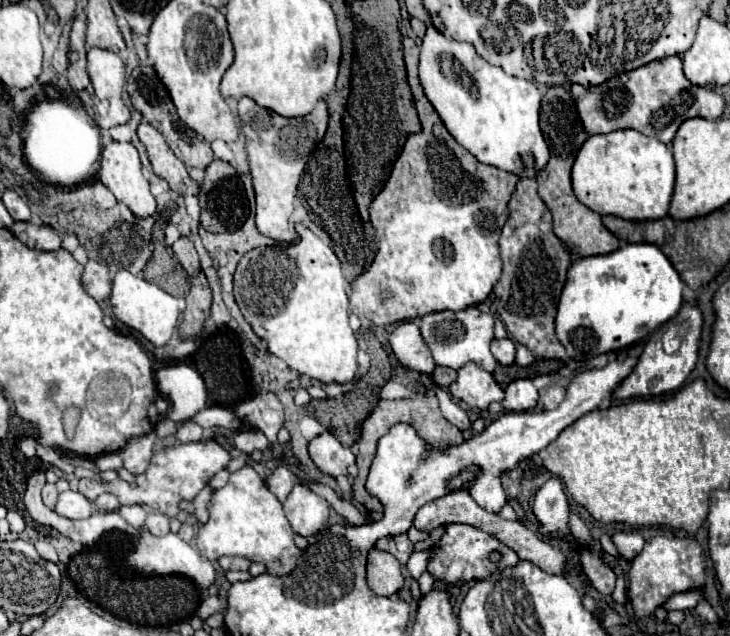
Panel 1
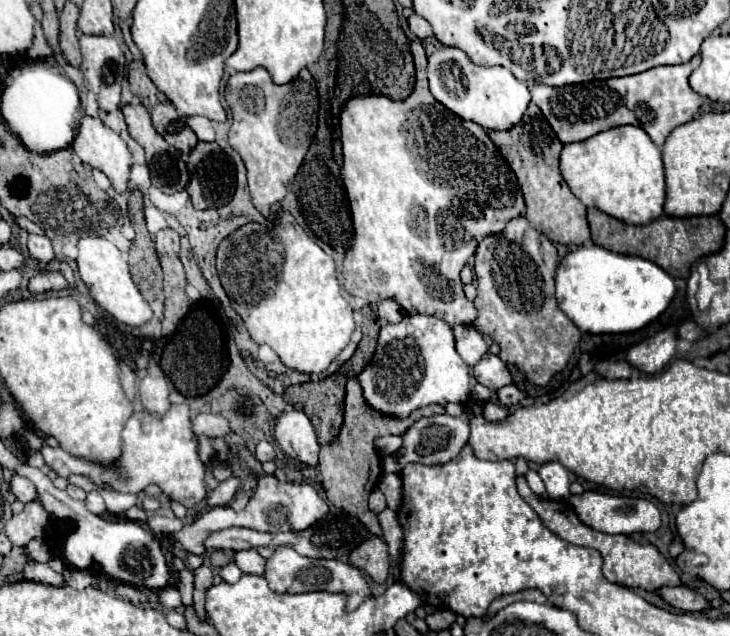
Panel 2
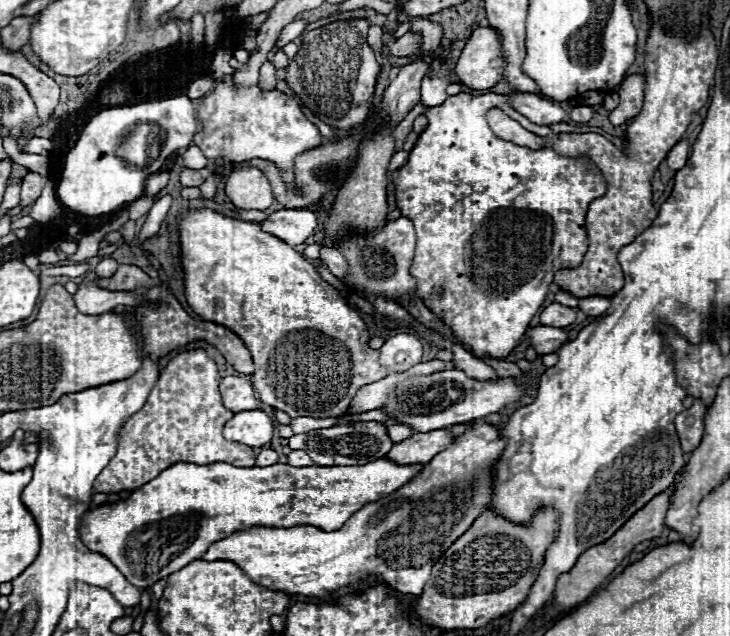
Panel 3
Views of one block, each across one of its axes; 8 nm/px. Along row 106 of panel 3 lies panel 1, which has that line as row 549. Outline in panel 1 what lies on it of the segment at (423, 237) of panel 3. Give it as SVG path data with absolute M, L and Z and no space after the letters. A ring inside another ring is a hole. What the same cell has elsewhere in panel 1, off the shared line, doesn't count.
M446 524L442 538L434 544L434 554L428 558L428 572L432 574L434 580L442 580L444 584L450 586L462 586L470 580L486 580L490 578L496 570L502 568L512 568L518 564L518 554L502 544L496 536L490 536L488 532L482 532L480 528L474 528L470 524ZM490 550L502 552L502 560L498 564L492 564L488 560Z

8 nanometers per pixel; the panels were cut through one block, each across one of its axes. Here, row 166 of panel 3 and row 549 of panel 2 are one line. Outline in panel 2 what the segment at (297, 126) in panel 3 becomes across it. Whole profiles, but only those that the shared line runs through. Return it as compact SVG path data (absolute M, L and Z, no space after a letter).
M282 546L274 552L272 558L268 558L266 562L266 580L268 586L274 592L312 592L312 590L324 590L324 592L346 592L348 594L348 604L346 610L352 612L354 608L358 608L366 598L370 598L370 586L366 582L366 578L362 576L362 572L352 566L352 564L344 564L340 560L326 560L326 558L308 558L308 556L300 556L294 548L290 546Z

